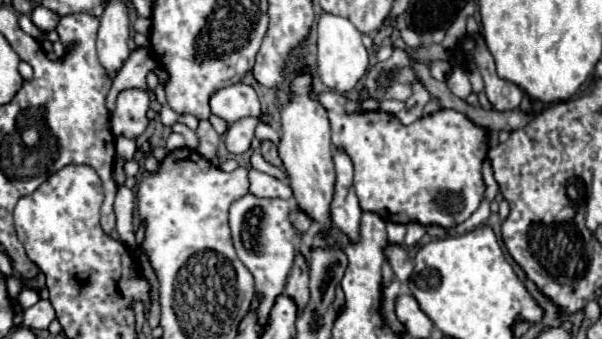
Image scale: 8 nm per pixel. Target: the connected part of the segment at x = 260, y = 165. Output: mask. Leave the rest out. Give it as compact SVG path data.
M256 151L254 155L252 155L252 167L256 169L256 171L262 171L262 173L268 173L268 175L272 175L272 177L276 177L276 179L280 179L280 181L288 181L288 175L282 171L282 169L278 169L278 167L274 167L274 165L270 165L268 161L264 161L264 157Z

